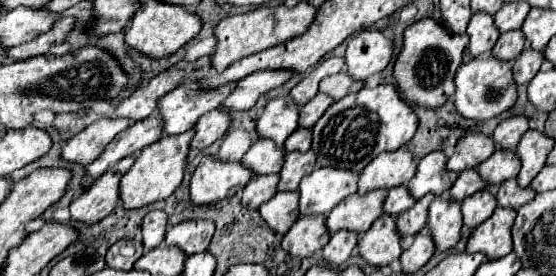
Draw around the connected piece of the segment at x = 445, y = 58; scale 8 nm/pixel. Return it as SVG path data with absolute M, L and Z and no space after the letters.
M423 18L411 24L405 30L403 38L403 50L395 62L393 74L397 80L397 86L405 94L409 102L415 102L419 106L441 106L445 104L453 92L455 92L455 70L461 64L463 50L467 46L467 36L457 36L449 34L449 30L435 22L433 18Z

